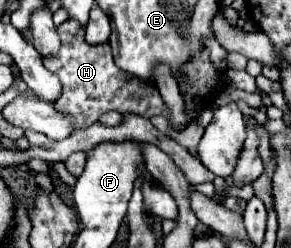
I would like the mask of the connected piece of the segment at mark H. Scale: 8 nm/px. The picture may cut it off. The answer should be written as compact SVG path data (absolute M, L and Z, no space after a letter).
M73 20L63 22L57 28L57 32L61 38L61 52L53 60L43 60L43 64L49 72L57 74L63 84L63 90L55 102L55 108L59 112L71 114L75 118L77 128L87 128L87 126L95 124L99 120L99 116L109 110L115 110L121 114L133 112L133 114L139 114L145 118L151 118L155 114L163 114L163 116L169 114L165 104L163 104L163 112L161 112L161 96L159 96L155 84L137 80L133 74L121 72L113 64L111 48L107 42L97 44L97 46L87 44L85 32L77 32L77 24L73 24Z

